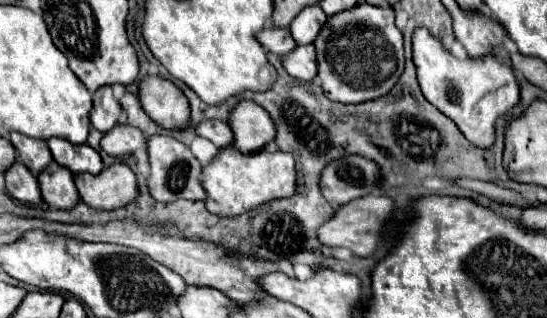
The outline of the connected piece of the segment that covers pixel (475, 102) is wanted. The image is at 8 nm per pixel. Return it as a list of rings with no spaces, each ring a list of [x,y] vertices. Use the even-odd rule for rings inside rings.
[[[417,28],[413,34],[413,62],[423,96],[451,118],[471,144],[491,148],[495,144],[497,118],[519,104],[519,86],[513,70],[493,56],[485,60],[457,60],[425,28]]]

